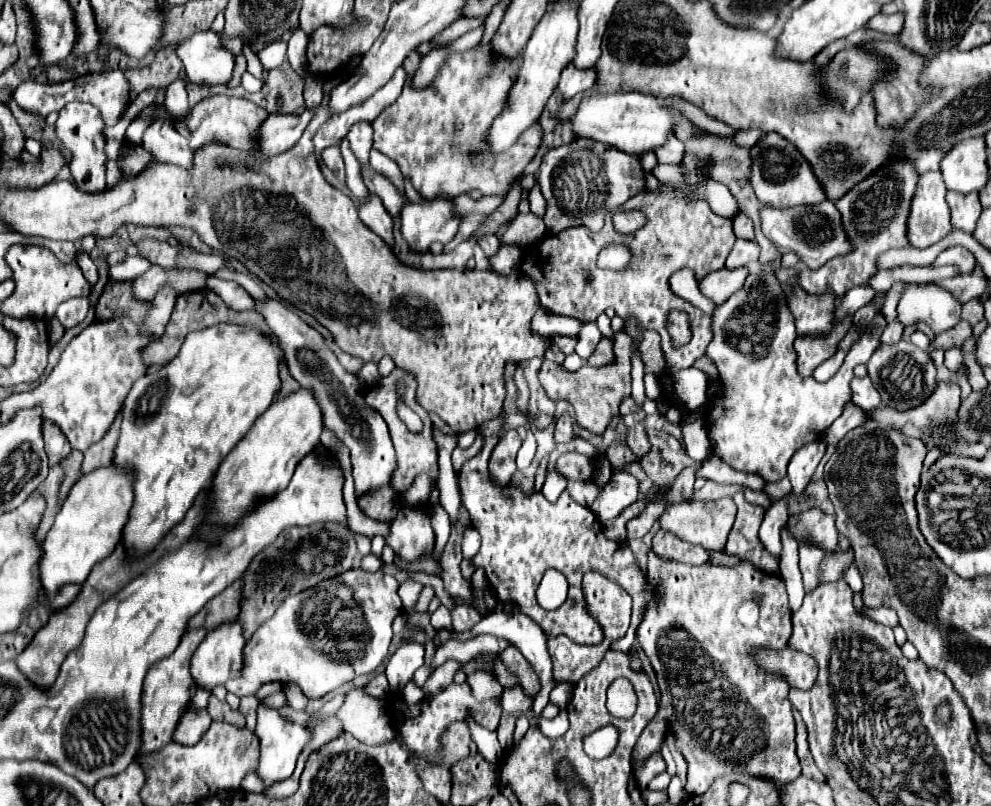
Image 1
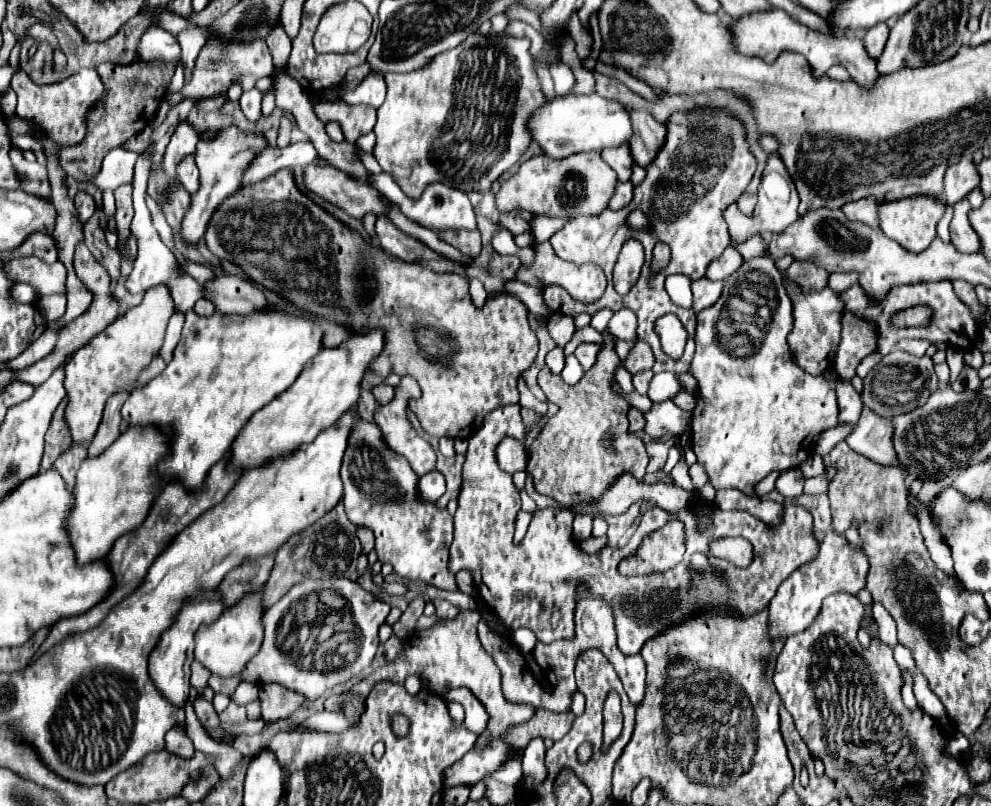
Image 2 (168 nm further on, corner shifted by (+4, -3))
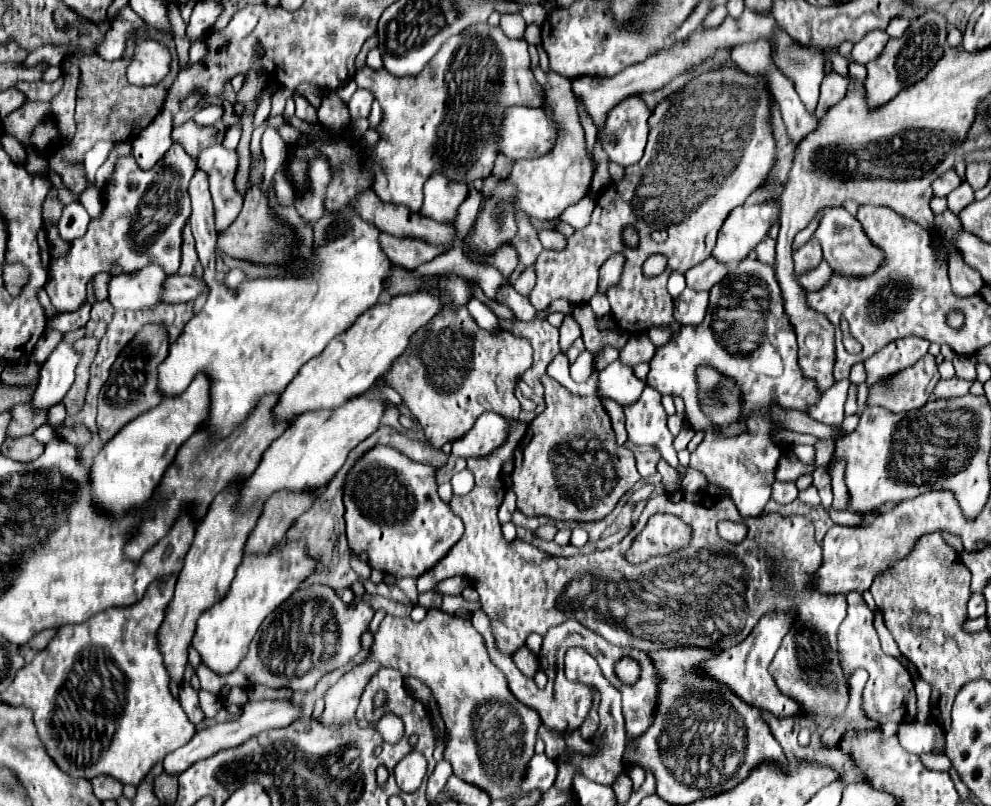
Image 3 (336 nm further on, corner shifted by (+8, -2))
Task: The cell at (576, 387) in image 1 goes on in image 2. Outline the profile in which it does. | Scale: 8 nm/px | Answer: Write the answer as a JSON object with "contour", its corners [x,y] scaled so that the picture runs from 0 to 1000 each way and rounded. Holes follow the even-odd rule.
{"contour":[[[609,412],[601,452],[581,479],[569,476],[569,471],[553,457],[547,457],[543,464],[543,476],[553,499],[559,499],[565,509],[551,521],[543,543],[535,551],[531,586],[537,591],[539,608],[557,618],[565,628],[579,630],[589,623],[603,623],[612,605],[616,605],[628,588],[638,588],[644,598],[648,598],[652,588],[652,556],[648,558],[646,546],[642,548],[638,538],[634,538],[632,511],[636,501],[616,484],[624,452],[626,444],[620,434],[620,419],[616,412]],[[612,536],[618,538],[618,556],[609,553]]]}

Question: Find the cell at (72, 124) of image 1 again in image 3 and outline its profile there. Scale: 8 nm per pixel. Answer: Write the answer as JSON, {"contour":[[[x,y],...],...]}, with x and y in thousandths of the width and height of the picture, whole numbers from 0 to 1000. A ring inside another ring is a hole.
{"contour":[[[71,252],[63,259],[63,269],[59,274],[61,294],[67,299],[75,299],[87,289],[87,282],[91,277],[91,269],[83,252]]]}

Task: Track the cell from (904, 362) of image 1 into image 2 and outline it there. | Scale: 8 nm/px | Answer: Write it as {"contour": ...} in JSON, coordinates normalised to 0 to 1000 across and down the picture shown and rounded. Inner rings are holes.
{"contour":[[[900,434],[896,442],[890,444],[890,449],[872,469],[872,484],[870,496],[872,504],[876,504],[880,511],[884,511],[890,519],[902,519],[910,511],[920,511],[924,504],[934,501],[936,491],[947,484],[947,467],[942,462],[940,444],[930,442],[922,444],[916,437]]]}

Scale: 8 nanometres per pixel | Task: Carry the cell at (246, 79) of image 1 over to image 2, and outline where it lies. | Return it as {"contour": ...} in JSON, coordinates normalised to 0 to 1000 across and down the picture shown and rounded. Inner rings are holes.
{"contour":[[[254,109],[252,114],[246,114],[244,122],[242,122],[244,139],[252,151],[262,149],[262,144],[264,144],[264,132],[262,129],[264,129],[264,117],[258,109]]]}

